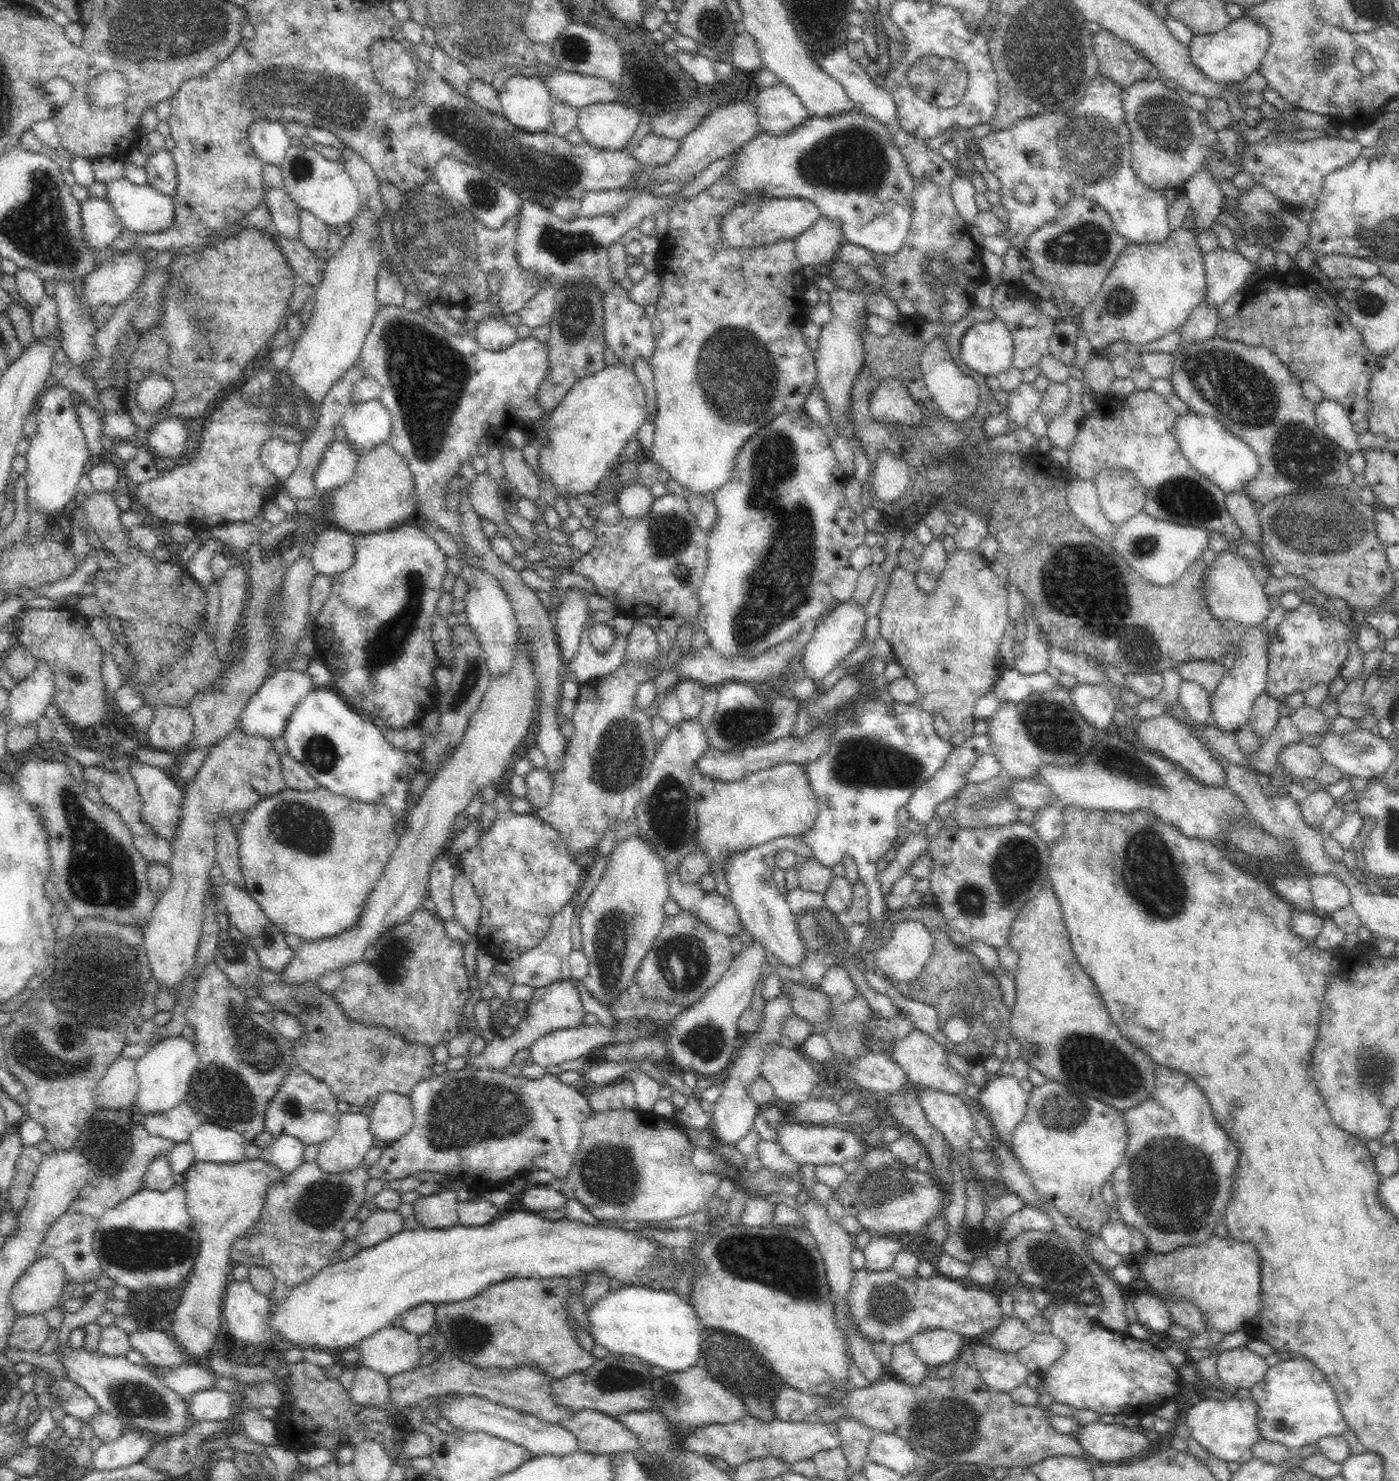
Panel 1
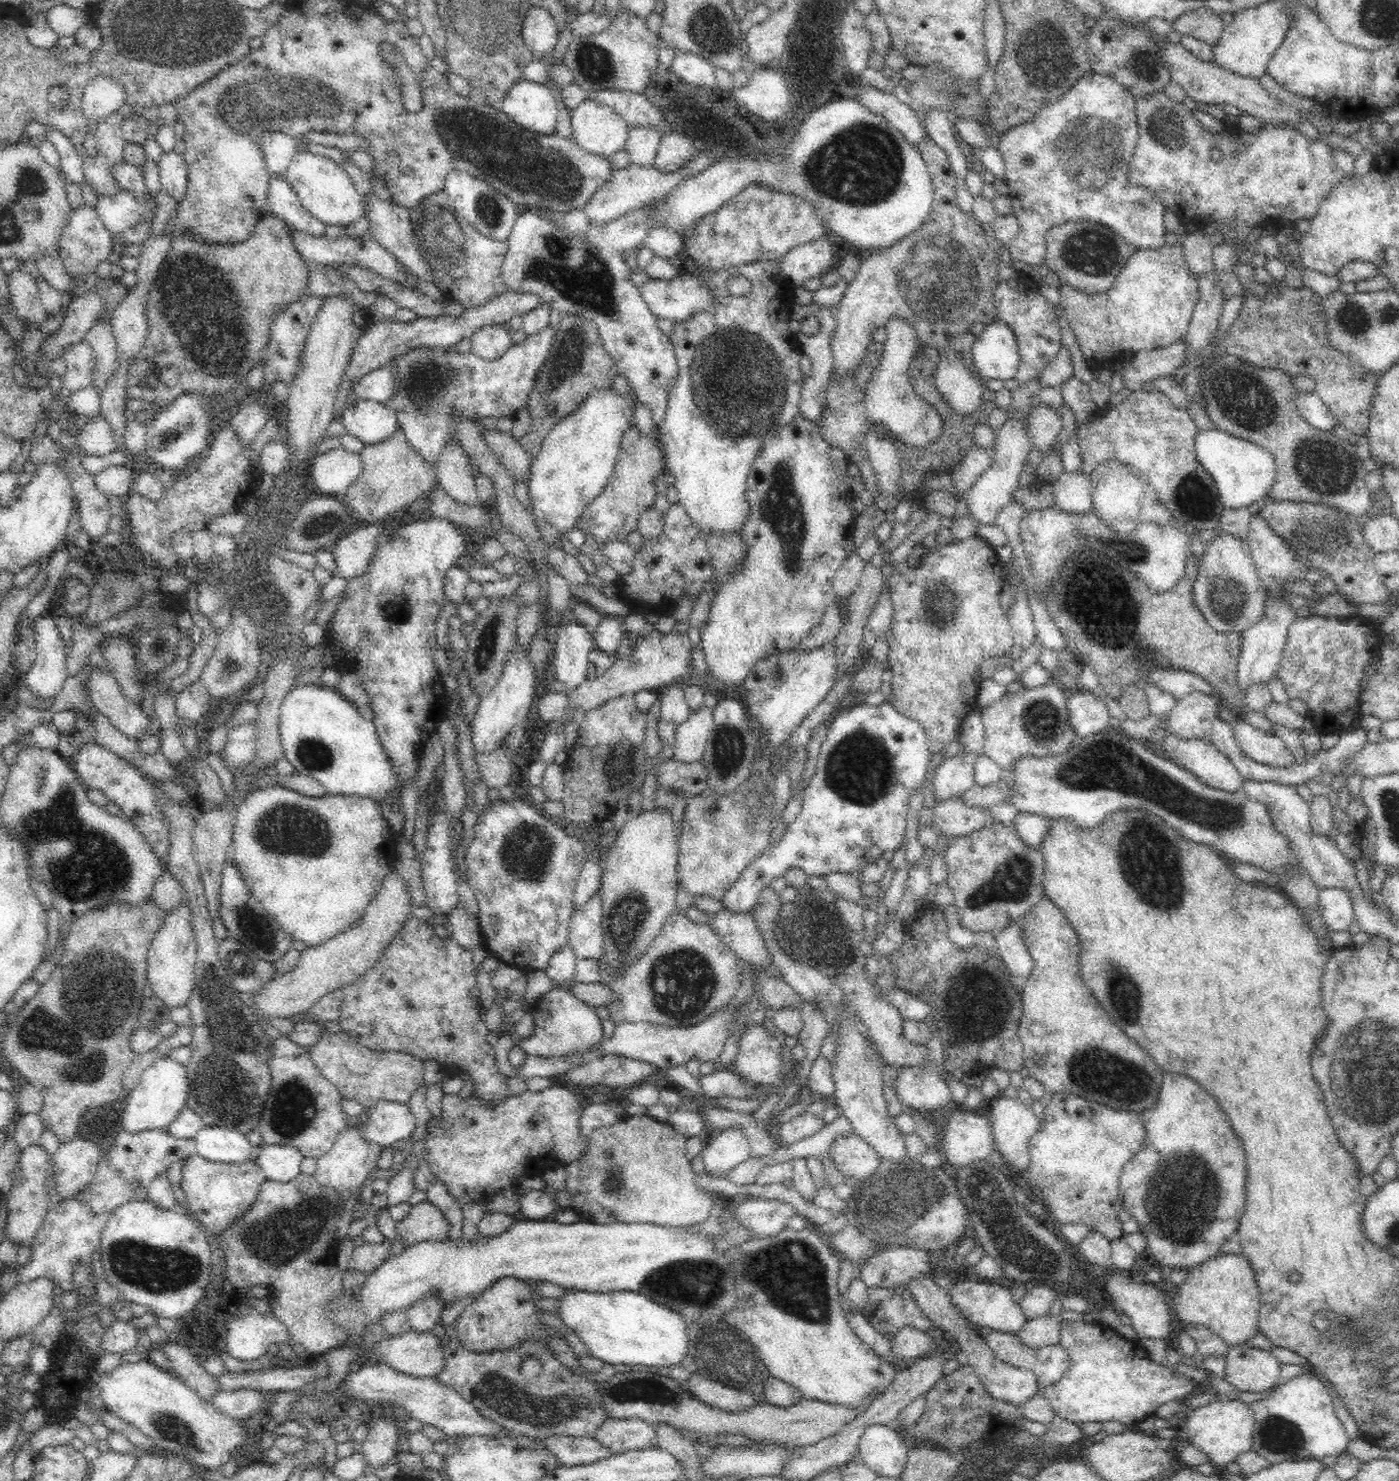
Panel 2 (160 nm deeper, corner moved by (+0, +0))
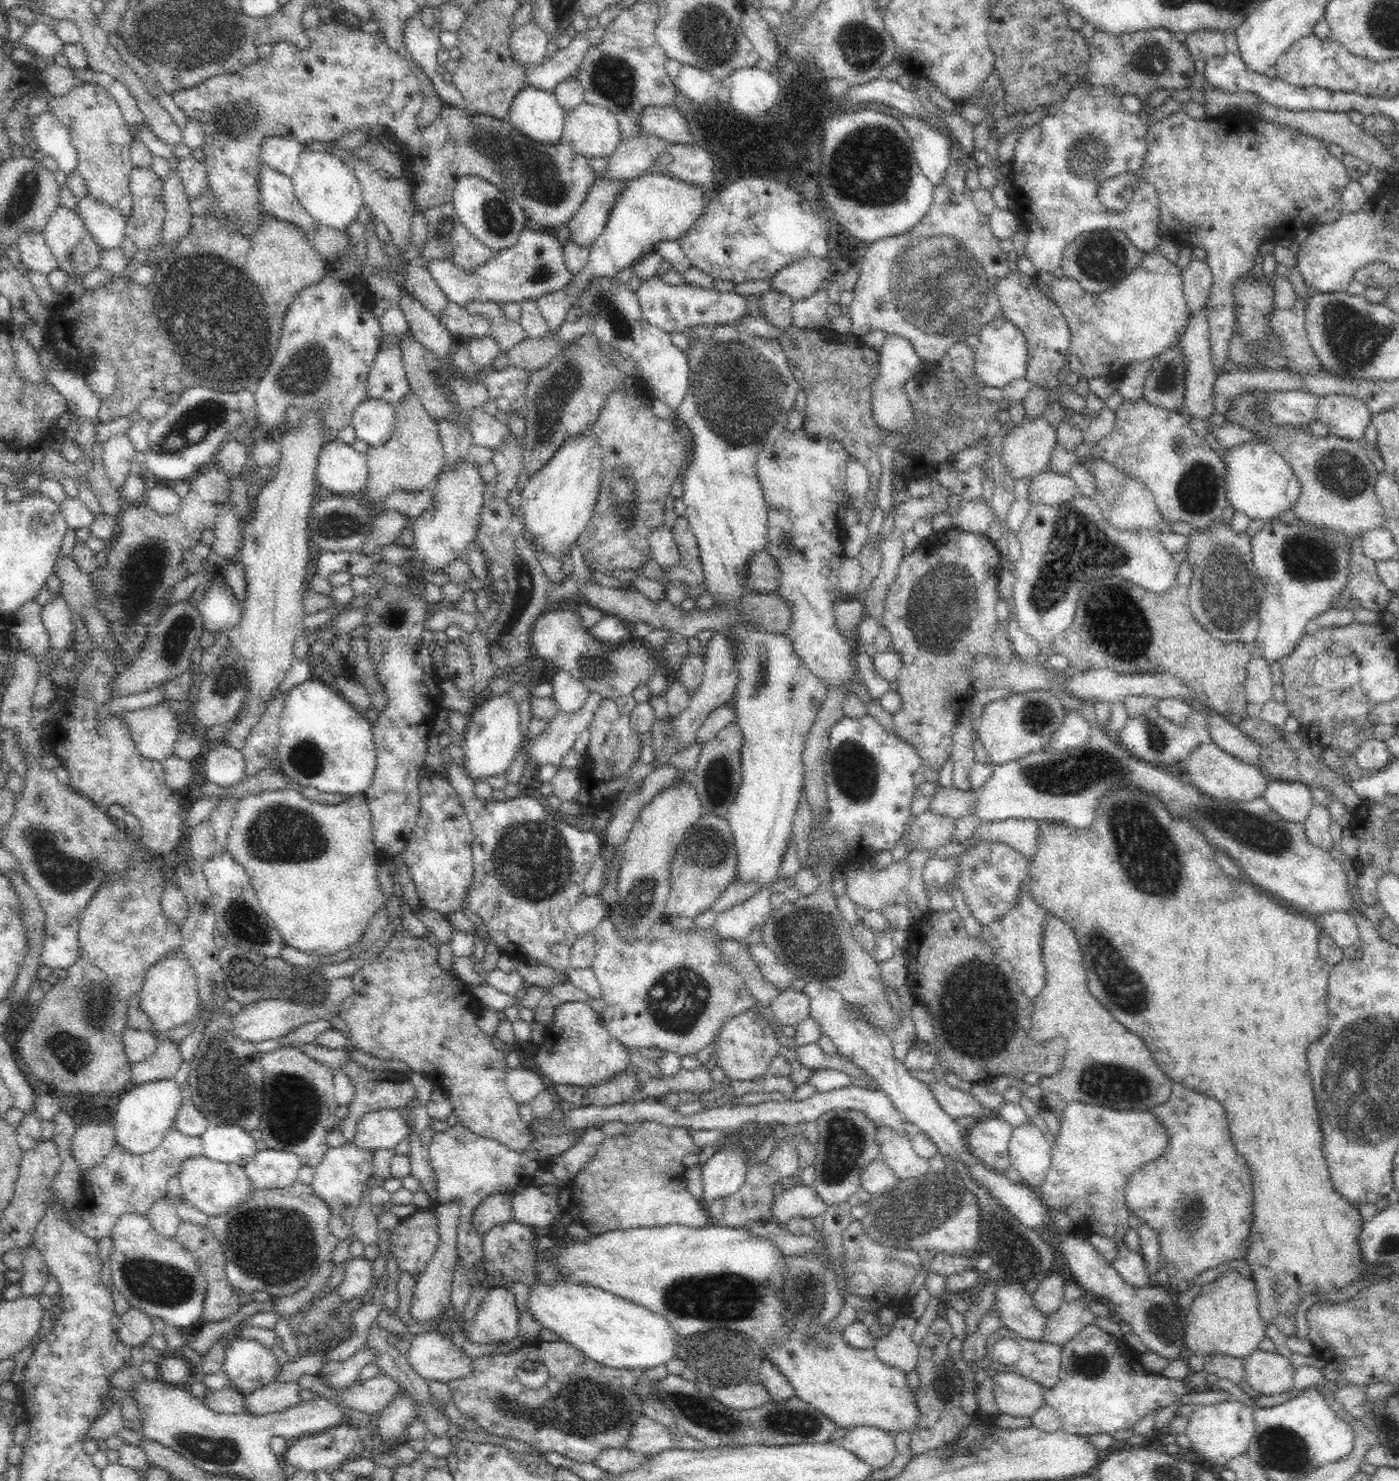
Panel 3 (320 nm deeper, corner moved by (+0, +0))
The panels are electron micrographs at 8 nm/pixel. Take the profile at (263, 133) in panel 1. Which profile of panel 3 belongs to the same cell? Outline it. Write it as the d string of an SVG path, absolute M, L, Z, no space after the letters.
M266 137L260 150L261 160L275 171L292 178L304 148L291 137Z

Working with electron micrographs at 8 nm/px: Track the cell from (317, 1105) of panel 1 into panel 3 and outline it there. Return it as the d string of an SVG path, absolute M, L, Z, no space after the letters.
M279 1048L261 1056L263 1073L263 1112L259 1129L268 1149L292 1151L302 1165L320 1164L327 1145L327 1135L338 1127L334 1072L300 1050Z

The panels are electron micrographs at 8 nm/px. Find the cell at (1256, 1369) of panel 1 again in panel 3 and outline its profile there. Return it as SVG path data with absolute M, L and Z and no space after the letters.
M1258 1349L1244 1360L1246 1381L1253 1391L1266 1396L1292 1389L1297 1368L1278 1352Z

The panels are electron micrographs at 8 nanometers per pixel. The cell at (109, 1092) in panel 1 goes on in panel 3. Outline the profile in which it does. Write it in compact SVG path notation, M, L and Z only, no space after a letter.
M162 1039L156 1051L140 1064L132 1065L130 1085L150 1084L158 1080L174 1080L181 1068L184 1057L180 1044Z

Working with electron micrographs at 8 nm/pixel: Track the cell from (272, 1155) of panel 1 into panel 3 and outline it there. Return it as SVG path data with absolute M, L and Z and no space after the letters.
M259 1150L244 1166L254 1192L288 1189L295 1184L301 1162L292 1151Z

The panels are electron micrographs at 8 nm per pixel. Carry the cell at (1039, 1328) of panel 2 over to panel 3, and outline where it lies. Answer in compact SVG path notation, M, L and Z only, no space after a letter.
M1085 1294L1076 1300L1066 1301L1051 1314L1046 1342L1063 1346L1084 1328L1096 1325L1098 1315L1090 1309L1091 1301L1094 1297Z

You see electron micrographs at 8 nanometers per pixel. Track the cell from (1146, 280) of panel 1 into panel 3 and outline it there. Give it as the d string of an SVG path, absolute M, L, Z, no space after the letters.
M1158 250L1149 251L1140 264L1120 284L1099 295L1086 292L1076 280L1066 276L1048 283L1049 296L1064 313L1071 329L1071 345L1066 356L1070 374L1084 377L1103 378L1112 382L1108 372L1153 360L1168 346L1176 344L1184 334L1186 326L1186 299L1184 299L1183 280L1176 263L1169 262Z

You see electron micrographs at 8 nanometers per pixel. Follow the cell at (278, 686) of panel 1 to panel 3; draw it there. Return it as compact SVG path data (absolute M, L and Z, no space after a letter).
M215 743L204 757L201 768L204 782L216 786L229 787L242 780L244 776L243 753L224 744Z

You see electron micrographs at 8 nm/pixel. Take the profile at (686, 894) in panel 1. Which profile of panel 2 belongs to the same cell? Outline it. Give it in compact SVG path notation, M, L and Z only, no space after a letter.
M722 908L712 916L712 925L720 938L736 953L741 963L763 968L764 972L773 964L768 945L749 912L736 914Z

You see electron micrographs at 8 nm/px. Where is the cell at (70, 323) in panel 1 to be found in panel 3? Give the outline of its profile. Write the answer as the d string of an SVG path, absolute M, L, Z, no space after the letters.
M20 230L17 238L16 248L18 247L18 254L23 266L45 275L56 269L56 259L46 246L45 239L40 233L34 233L32 230Z

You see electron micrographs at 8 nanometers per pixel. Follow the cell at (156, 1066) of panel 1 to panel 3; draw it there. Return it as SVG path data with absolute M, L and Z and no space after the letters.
M158 1080L150 1084L132 1085L114 1104L116 1113L115 1143L130 1155L140 1156L152 1152L174 1125L178 1108L186 1096L175 1080Z

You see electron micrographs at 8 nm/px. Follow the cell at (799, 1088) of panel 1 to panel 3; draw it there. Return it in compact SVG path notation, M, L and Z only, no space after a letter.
M755 1008L726 1019L717 1035L718 1040L712 1053L716 1058L715 1067L720 1067L724 1077L730 1082L762 1080L769 1073L770 1066L773 1066L774 1058L778 1056L778 1036L772 1030L769 1018L764 1017Z

